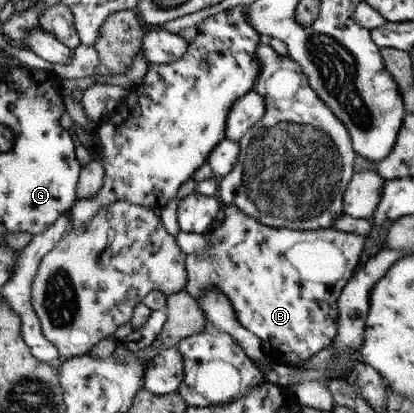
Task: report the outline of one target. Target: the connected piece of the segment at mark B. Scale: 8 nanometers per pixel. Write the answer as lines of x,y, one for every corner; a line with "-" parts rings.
235,205
223,206
225,217
215,231
207,232
209,243
203,253
186,255
186,289
195,293
213,285
229,297
237,321
257,335
264,356
274,365
303,367
303,362
313,354
326,352
337,337
337,298
341,290
361,267
361,252
367,236
337,229
291,230
262,225
257,219
237,209

